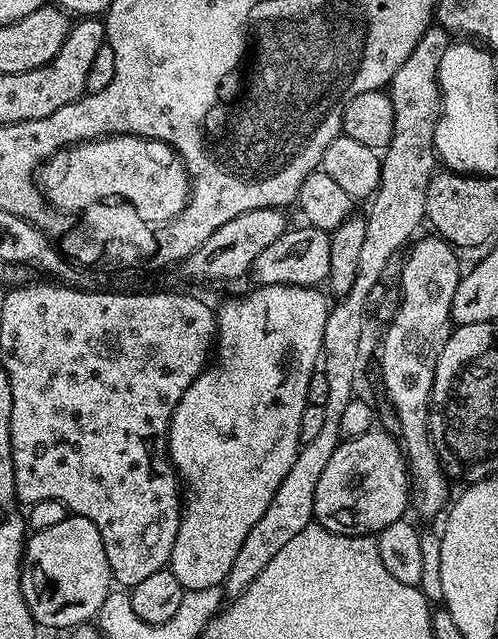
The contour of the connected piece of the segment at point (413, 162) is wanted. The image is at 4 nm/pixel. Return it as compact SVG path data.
M432 25L423 34L421 41L417 41L413 53L405 57L401 69L397 69L391 78L389 94L393 101L393 137L382 152L379 187L369 200L371 208L365 211L365 241L361 248L361 258L357 260L357 277L349 293L338 296L330 304L325 321L321 352L321 369L325 373L325 381L329 381L329 401L325 401L323 406L325 425L313 437L313 441L300 446L293 461L293 469L289 469L289 473L285 473L285 481L277 485L277 493L273 493L269 509L265 509L261 521L249 529L249 537L245 537L237 558L233 560L233 569L229 569L227 574L225 591L228 596L241 594L259 576L261 569L265 569L265 565L277 557L278 551L314 520L317 481L321 481L321 472L325 465L329 465L329 457L333 457L341 442L341 413L345 405L349 405L349 401L357 395L355 378L359 375L359 350L363 347L363 326L367 323L367 317L369 321L367 302L371 294L372 299L376 294L375 286L383 270L390 265L391 255L412 242L416 234L414 231L418 229L419 222L424 222L427 213L427 190L431 176L437 171L433 133L443 109L443 97L439 93L439 66L441 57L445 57L448 42L447 30Z

